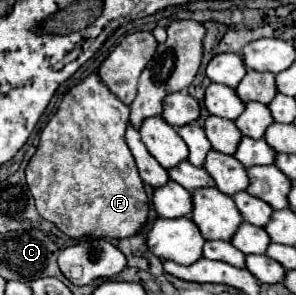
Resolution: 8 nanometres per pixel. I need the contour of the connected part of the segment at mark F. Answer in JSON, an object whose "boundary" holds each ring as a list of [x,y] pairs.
{"boundary":[[[91,74],[81,84],[71,88],[63,98],[59,110],[41,132],[35,156],[31,158],[25,176],[27,186],[35,198],[39,214],[53,222],[63,234],[71,238],[97,236],[123,240],[139,234],[147,226],[149,198],[145,184],[137,172],[133,154],[125,144],[125,128],[129,124],[129,106],[117,100],[97,74]]]}

